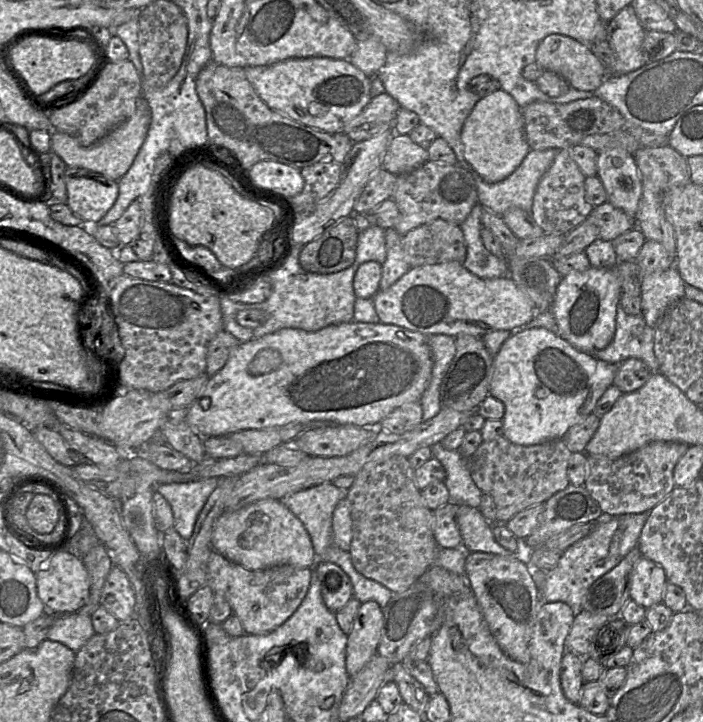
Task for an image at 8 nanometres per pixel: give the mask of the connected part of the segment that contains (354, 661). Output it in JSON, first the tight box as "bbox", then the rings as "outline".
{"bbox":[346,601,383,676],"outline":[[[375,601],[361,603],[348,634],[346,670],[355,676],[377,654],[383,627],[383,609]]]}

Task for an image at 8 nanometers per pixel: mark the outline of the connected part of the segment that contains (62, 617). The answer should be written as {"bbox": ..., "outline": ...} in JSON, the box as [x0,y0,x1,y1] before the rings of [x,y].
{"bbox":[46,612,94,653],"outline":[[[77,612],[56,614],[46,639],[62,643],[75,653],[94,635],[90,616]]]}

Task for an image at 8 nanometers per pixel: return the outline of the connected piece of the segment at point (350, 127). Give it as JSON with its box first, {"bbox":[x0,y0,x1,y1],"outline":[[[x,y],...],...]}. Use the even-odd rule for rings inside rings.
{"bbox":[344,92,401,143],"outline":[[[386,92],[371,98],[363,110],[349,121],[344,133],[355,143],[391,128],[401,107]]]}

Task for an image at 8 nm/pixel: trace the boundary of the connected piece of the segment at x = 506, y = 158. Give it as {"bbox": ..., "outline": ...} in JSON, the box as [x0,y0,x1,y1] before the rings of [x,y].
{"bbox":[461,88,530,183],"outline":[[[499,88],[477,101],[463,124],[461,143],[465,160],[484,181],[497,183],[511,175],[530,151],[521,109],[514,98]]]}

